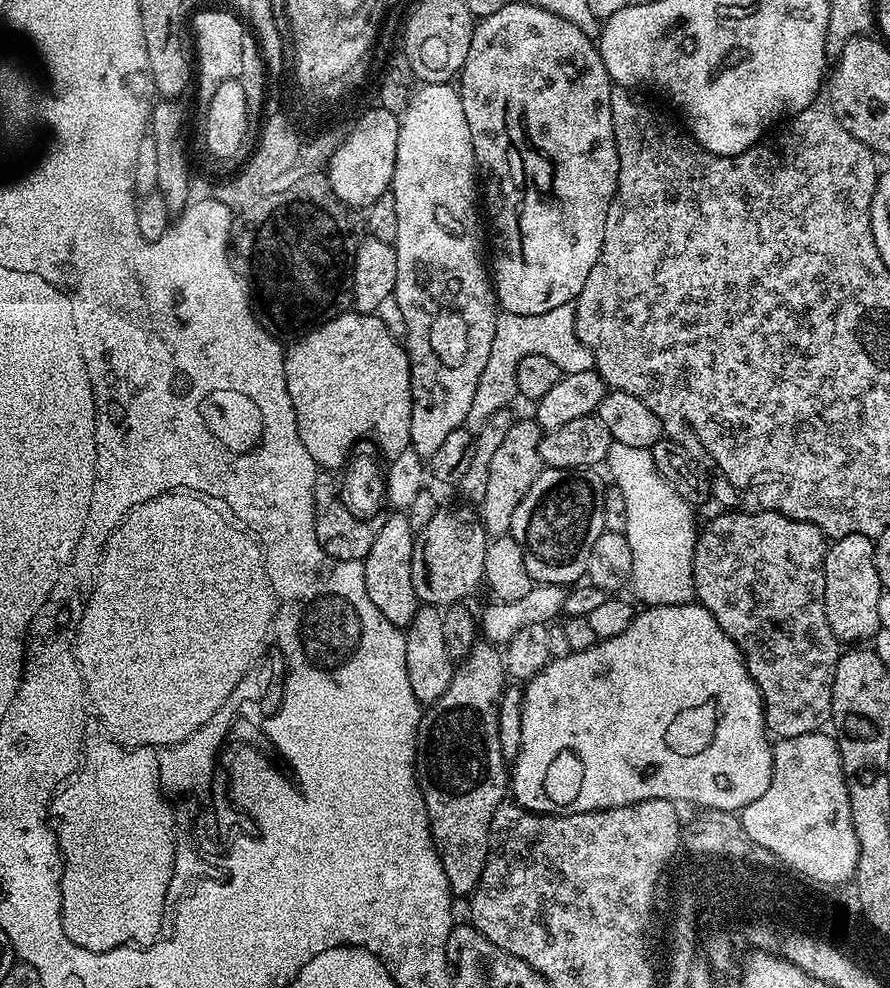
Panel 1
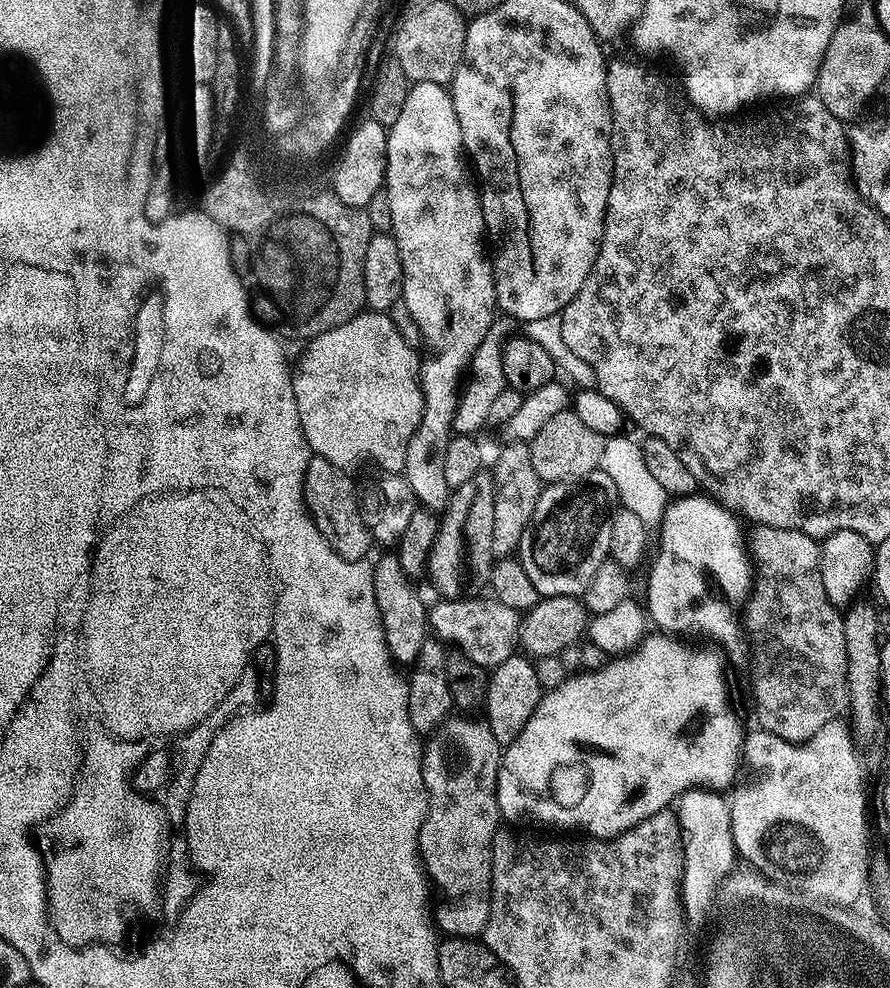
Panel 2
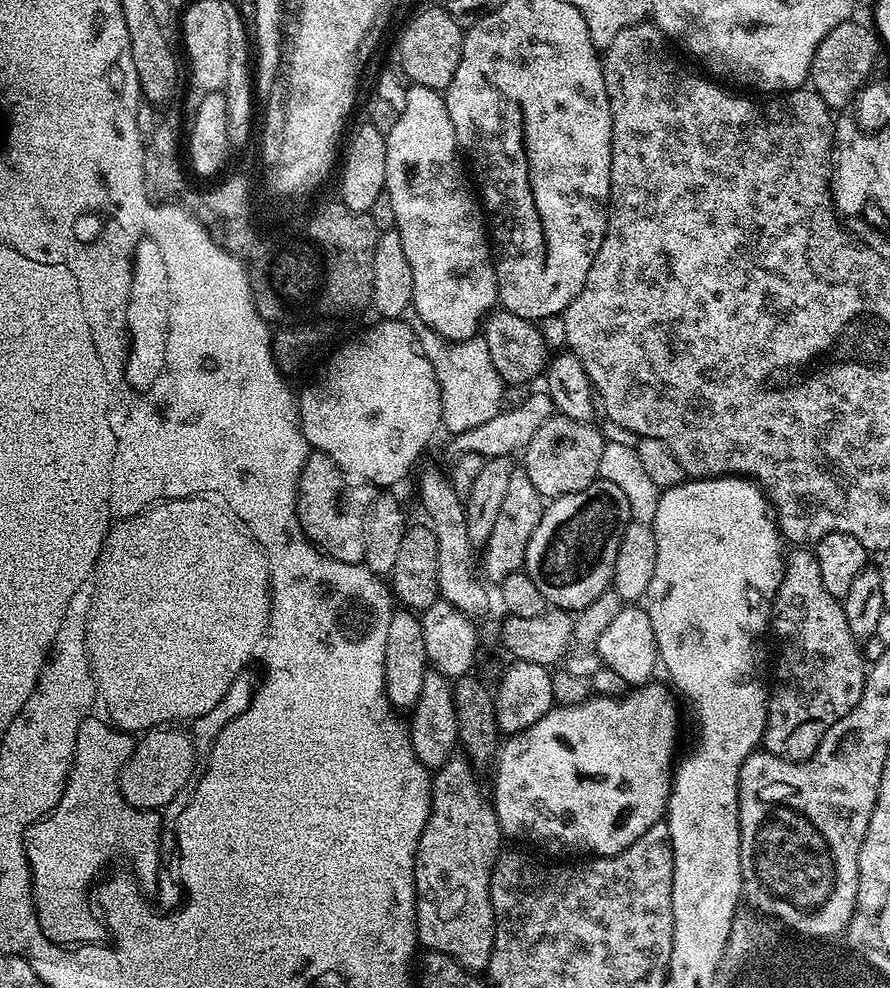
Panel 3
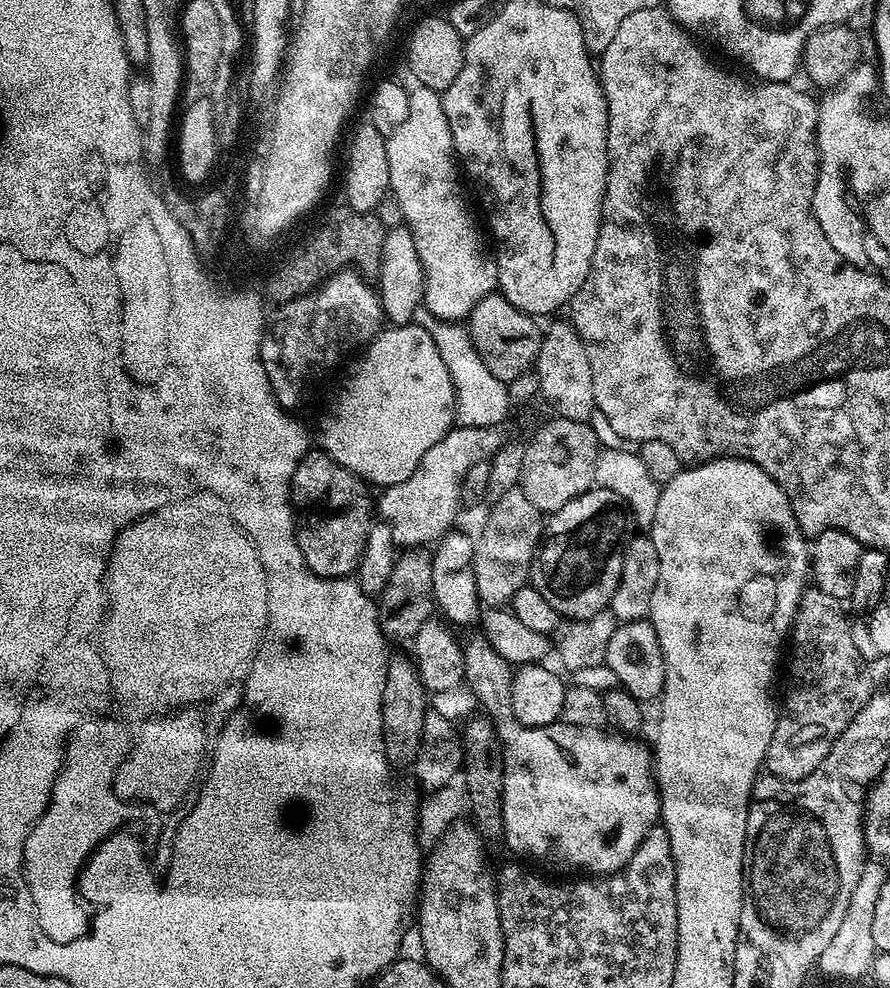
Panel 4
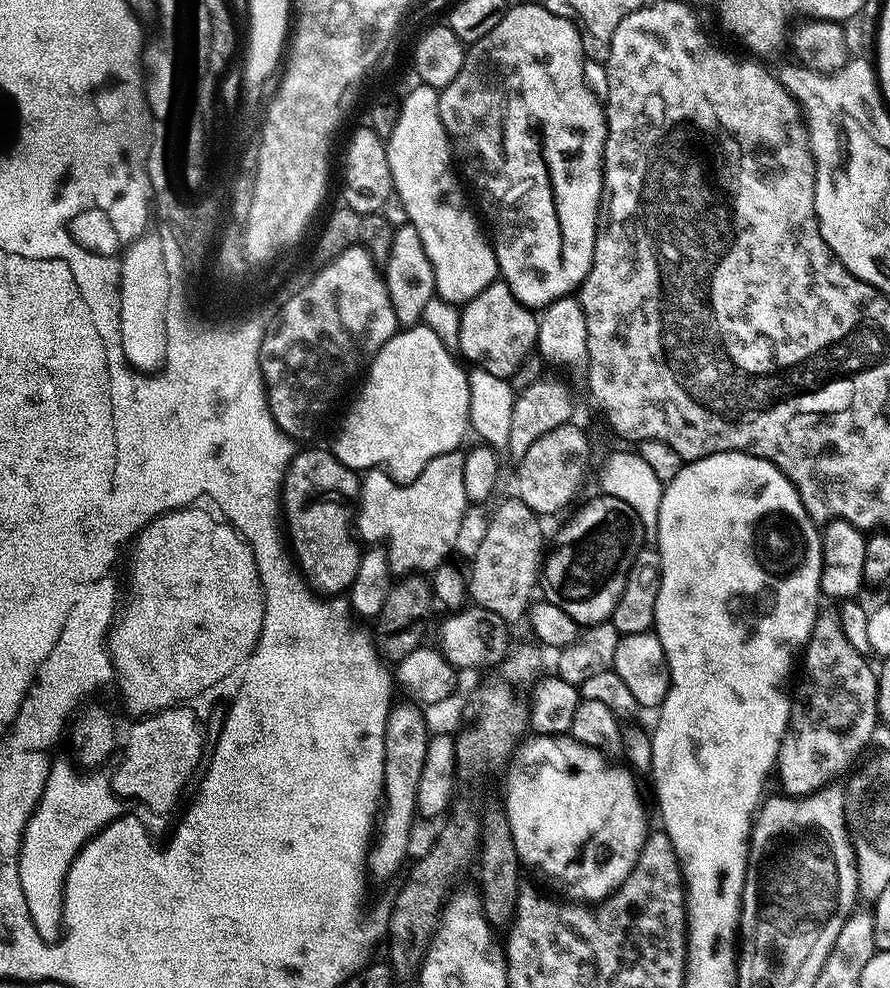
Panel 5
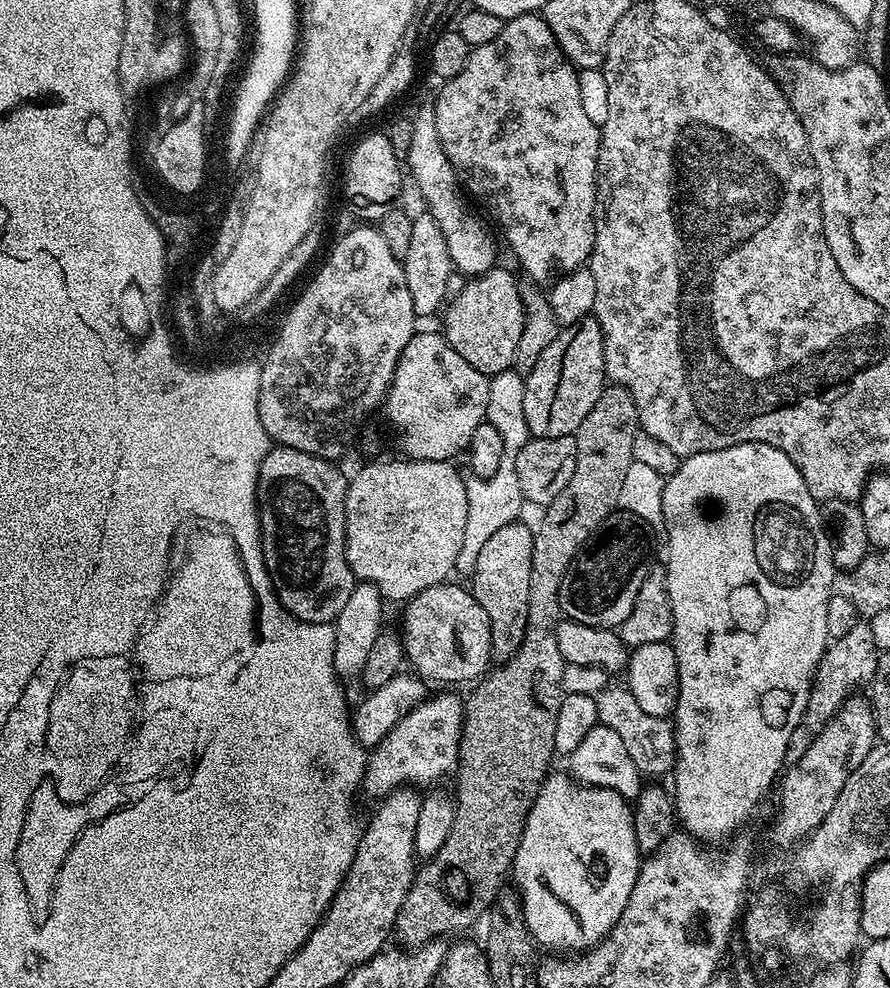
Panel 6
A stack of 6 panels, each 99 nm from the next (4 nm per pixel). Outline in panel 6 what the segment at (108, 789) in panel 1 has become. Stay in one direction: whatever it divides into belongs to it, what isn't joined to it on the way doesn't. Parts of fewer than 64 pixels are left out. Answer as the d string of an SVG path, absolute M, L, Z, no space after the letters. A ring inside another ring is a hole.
M37 783L31 789L32 800L24 814L24 825L16 851L18 874L22 874L22 882L28 884L24 892L32 892L32 900L36 900L36 908L44 912L44 904L48 904L48 880L52 880L52 872L60 868L60 860L64 860L64 852L68 852L68 844L72 844L72 836L84 828L92 816L104 816L104 804L88 807L77 807L68 803L65 797Z

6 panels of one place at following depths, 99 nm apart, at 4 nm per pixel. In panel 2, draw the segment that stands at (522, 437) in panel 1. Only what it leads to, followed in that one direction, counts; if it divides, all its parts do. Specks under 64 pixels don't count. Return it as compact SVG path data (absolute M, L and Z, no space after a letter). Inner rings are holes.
M508 442L508 445L496 456L496 465L490 468L494 482L494 540L492 554L496 558L508 558L519 549L520 539L530 522L530 514L534 514L534 506L538 506L538 498L542 481L534 474L534 462L530 462L530 450L524 442Z

